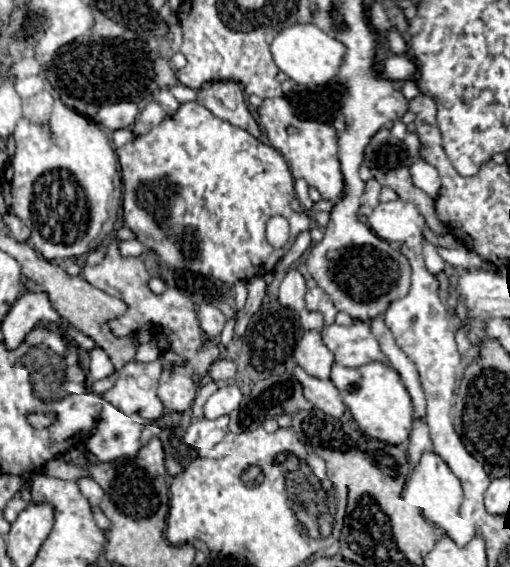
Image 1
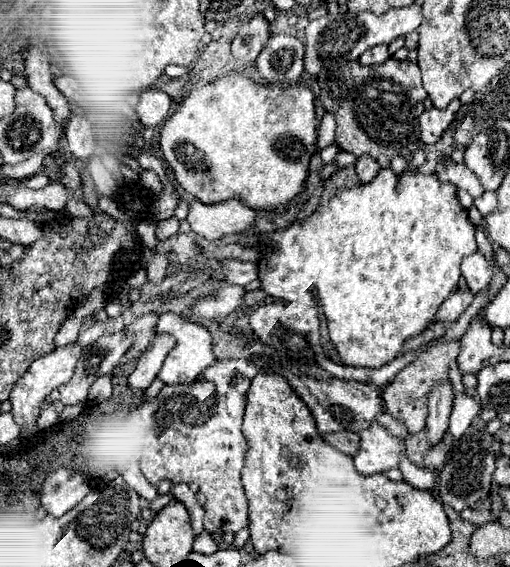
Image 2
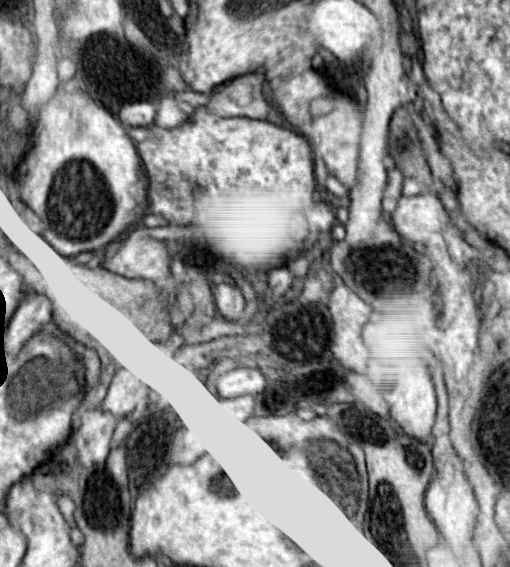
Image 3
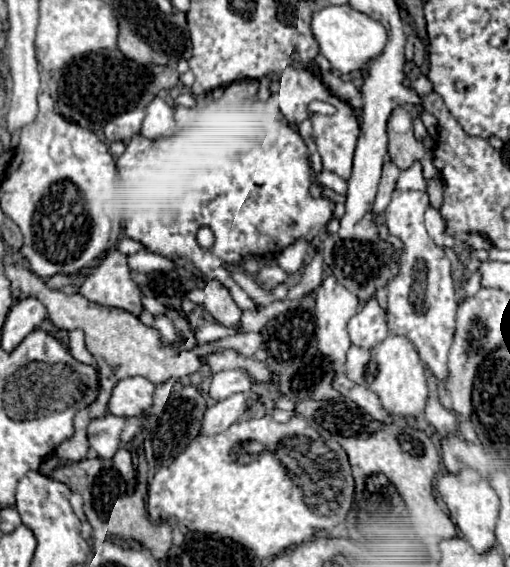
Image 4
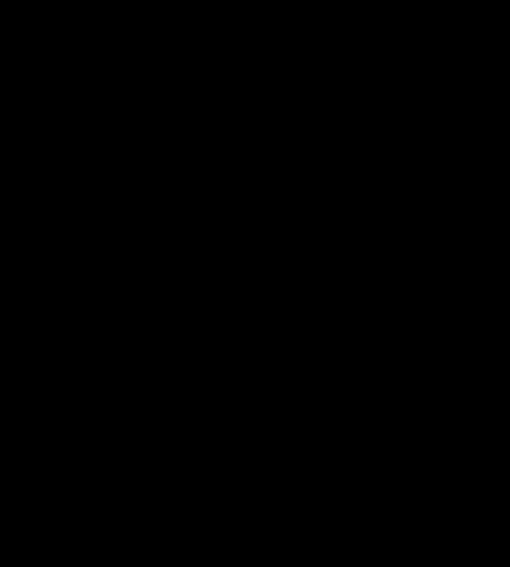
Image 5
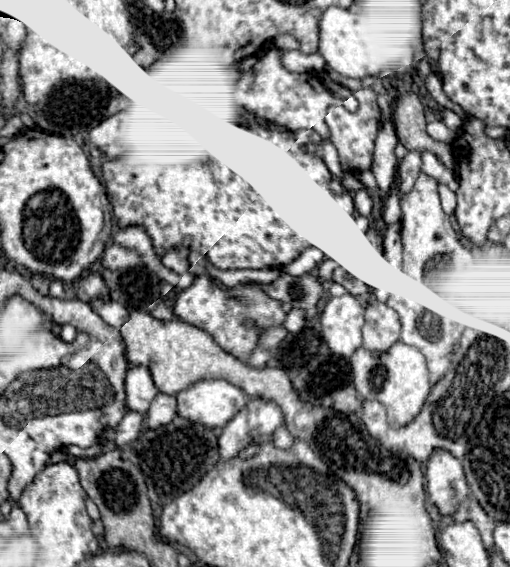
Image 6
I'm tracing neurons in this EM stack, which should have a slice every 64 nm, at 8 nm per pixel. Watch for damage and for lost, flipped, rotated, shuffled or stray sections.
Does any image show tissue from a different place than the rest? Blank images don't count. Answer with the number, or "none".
2

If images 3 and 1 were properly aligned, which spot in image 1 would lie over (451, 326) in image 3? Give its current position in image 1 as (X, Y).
(425, 329)

